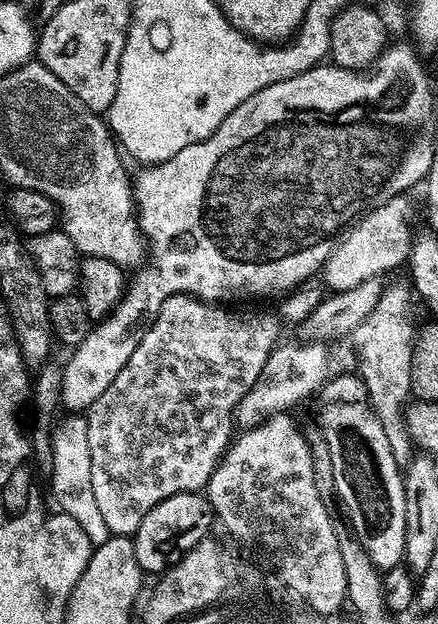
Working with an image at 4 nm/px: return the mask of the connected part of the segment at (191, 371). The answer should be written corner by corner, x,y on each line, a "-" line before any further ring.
186,294
165,298
157,318
141,338
137,350
133,350
133,358
129,358
129,362
125,362
121,374
117,374
117,378
113,378
109,390
105,390
105,394
101,394
101,398
97,398
97,402
93,402
93,406
86,409
85,417
91,457
90,477
93,478
94,499
97,501
98,509
101,510
104,518
104,525
108,527
110,535
134,537
137,526
141,526
145,514
149,514
149,510
153,510
153,506
157,506
157,502
165,502
165,498
173,498
173,494
199,492
206,489
209,478
215,472
215,467
219,465
219,461
232,443
231,430
233,431
235,408
256,382
266,360
281,339
279,339
280,321
274,315
271,317
267,312
230,312
227,308
230,307
216,306
214,303

